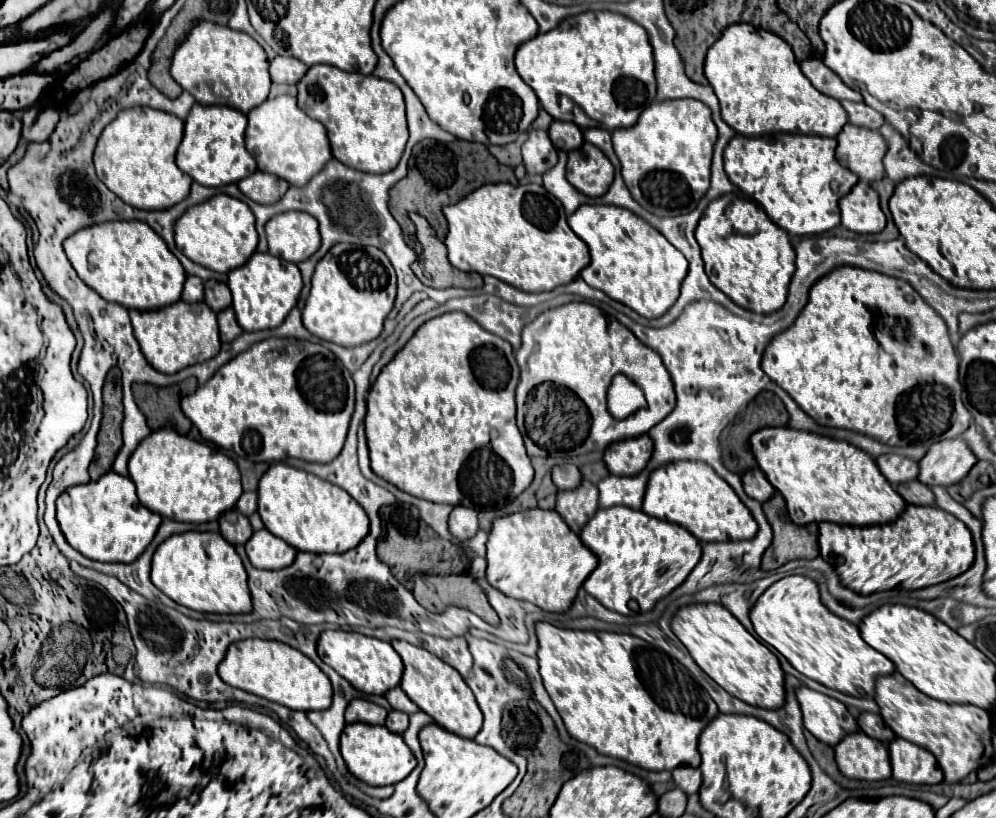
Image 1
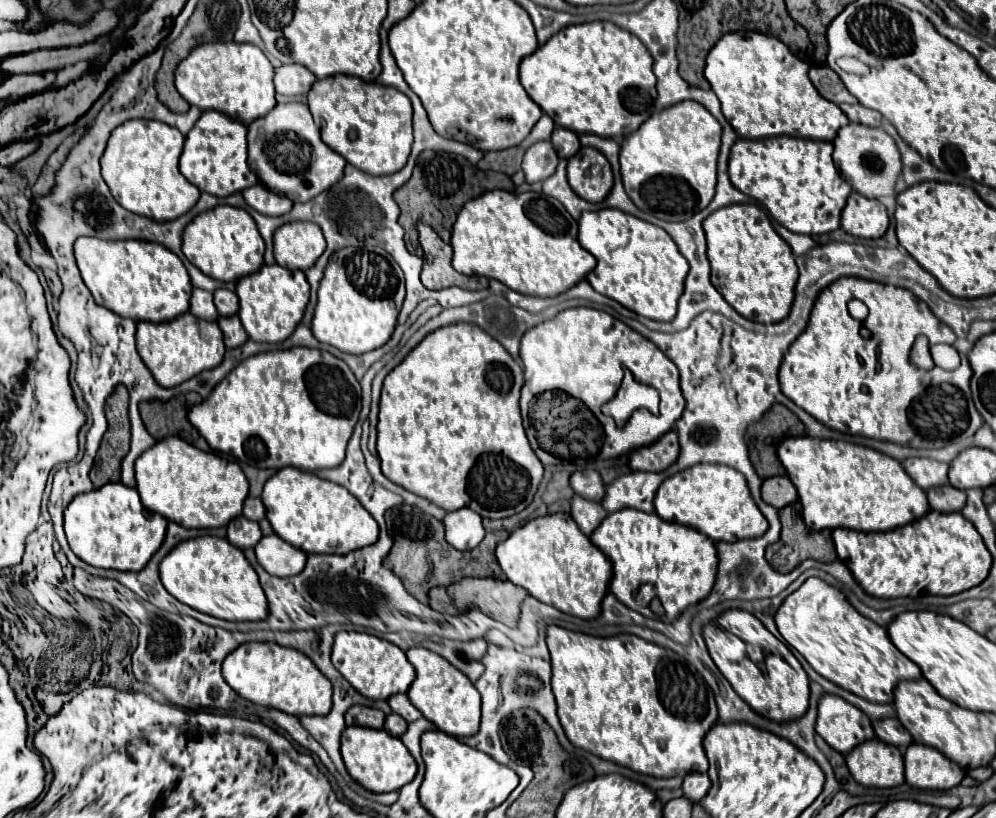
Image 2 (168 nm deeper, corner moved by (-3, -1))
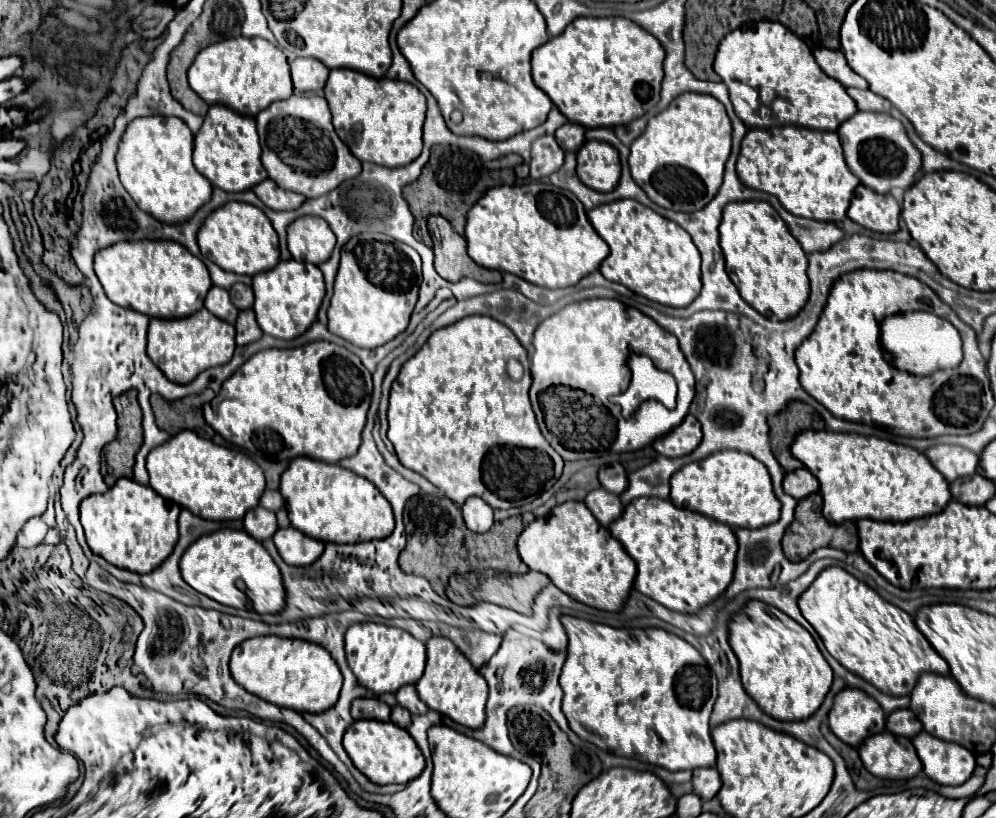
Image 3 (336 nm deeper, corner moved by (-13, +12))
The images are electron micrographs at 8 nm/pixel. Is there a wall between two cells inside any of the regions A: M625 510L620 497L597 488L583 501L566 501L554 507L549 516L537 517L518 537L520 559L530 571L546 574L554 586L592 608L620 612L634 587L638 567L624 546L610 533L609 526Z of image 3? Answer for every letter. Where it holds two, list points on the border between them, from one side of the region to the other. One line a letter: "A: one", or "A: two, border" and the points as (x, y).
A: two, border (584, 501), (592, 515), (608, 529)

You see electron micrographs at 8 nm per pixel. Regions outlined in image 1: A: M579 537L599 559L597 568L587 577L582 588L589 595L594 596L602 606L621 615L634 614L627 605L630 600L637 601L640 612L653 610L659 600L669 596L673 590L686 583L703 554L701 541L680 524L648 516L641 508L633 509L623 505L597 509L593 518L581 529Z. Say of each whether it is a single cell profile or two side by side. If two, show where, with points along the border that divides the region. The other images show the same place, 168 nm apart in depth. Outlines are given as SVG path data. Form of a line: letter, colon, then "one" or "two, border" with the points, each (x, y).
A: one

